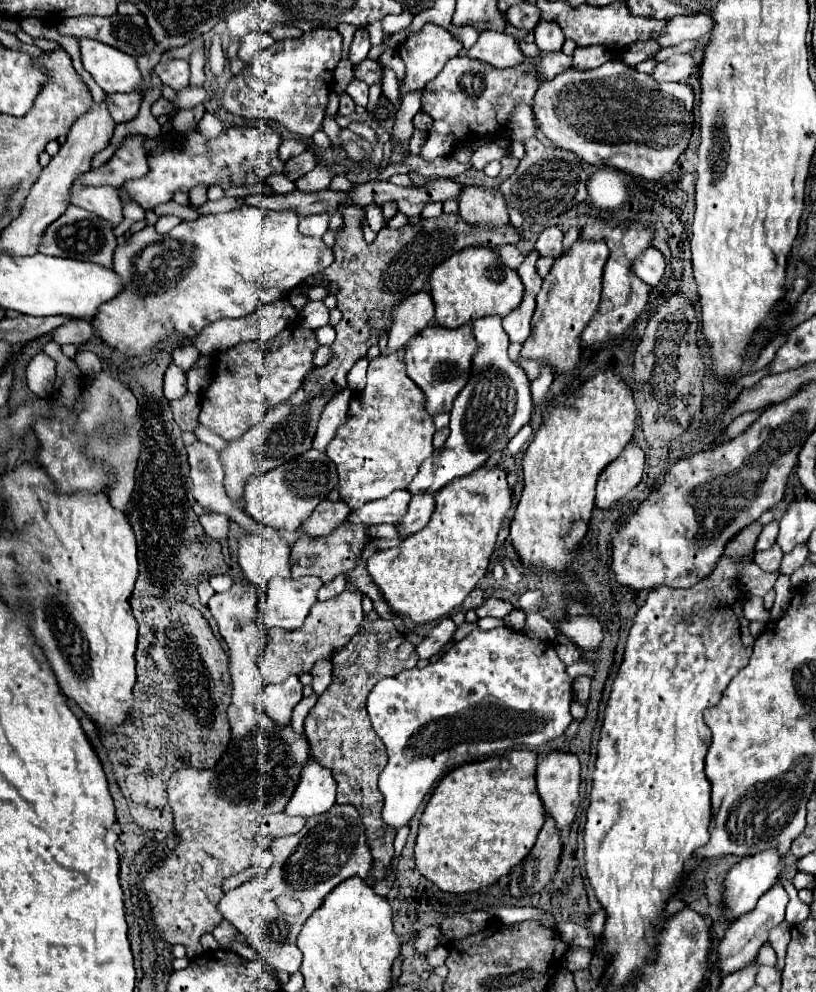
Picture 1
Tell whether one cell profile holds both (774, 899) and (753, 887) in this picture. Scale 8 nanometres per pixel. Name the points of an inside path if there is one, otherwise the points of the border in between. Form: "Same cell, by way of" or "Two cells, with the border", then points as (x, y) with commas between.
Two cells, with the border (734, 920), (754, 910), (760, 897), (779, 882)

